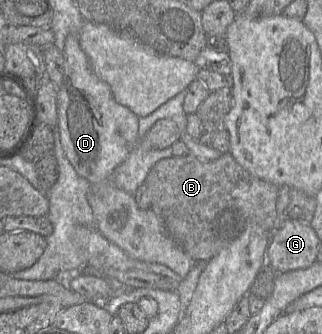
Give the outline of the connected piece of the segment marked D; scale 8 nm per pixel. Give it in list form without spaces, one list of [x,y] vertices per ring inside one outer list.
[[[78,33],[67,36],[63,54],[65,75],[62,84],[57,87],[57,126],[68,160],[91,185],[88,202],[95,227],[129,256],[163,264],[185,278],[195,262],[172,238],[162,219],[151,208],[140,209],[134,195],[116,188],[109,180],[114,169],[125,161],[139,142],[139,117],[119,104],[110,86],[94,73],[80,46]]]

